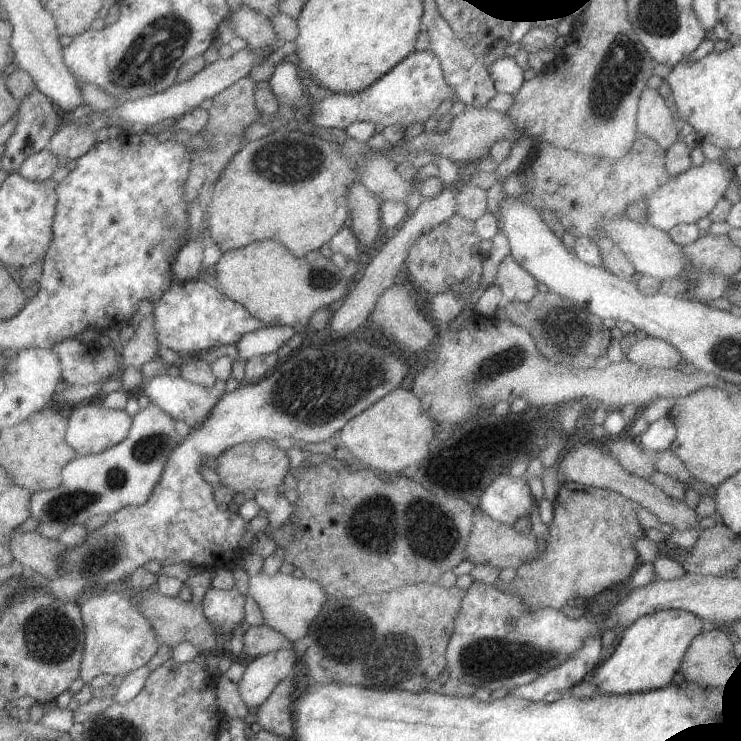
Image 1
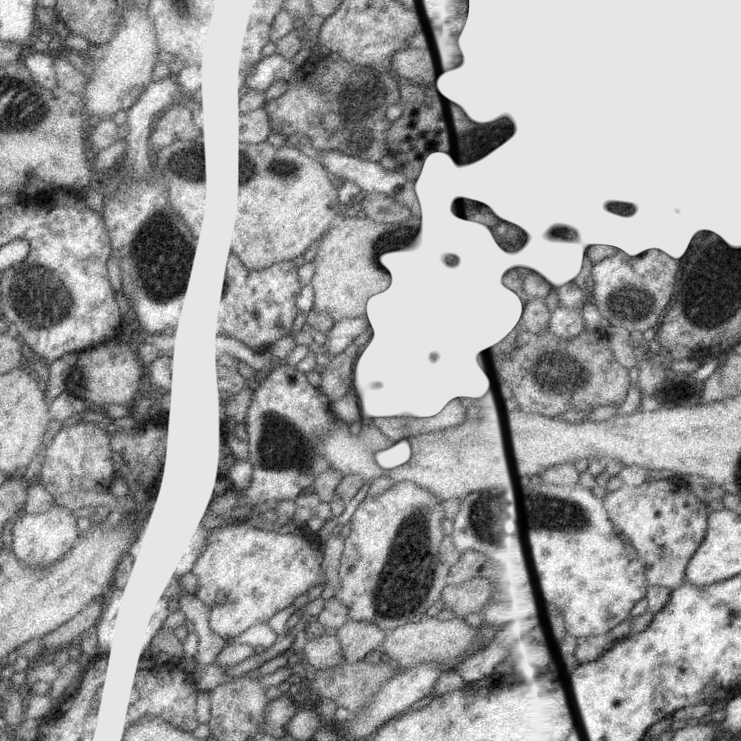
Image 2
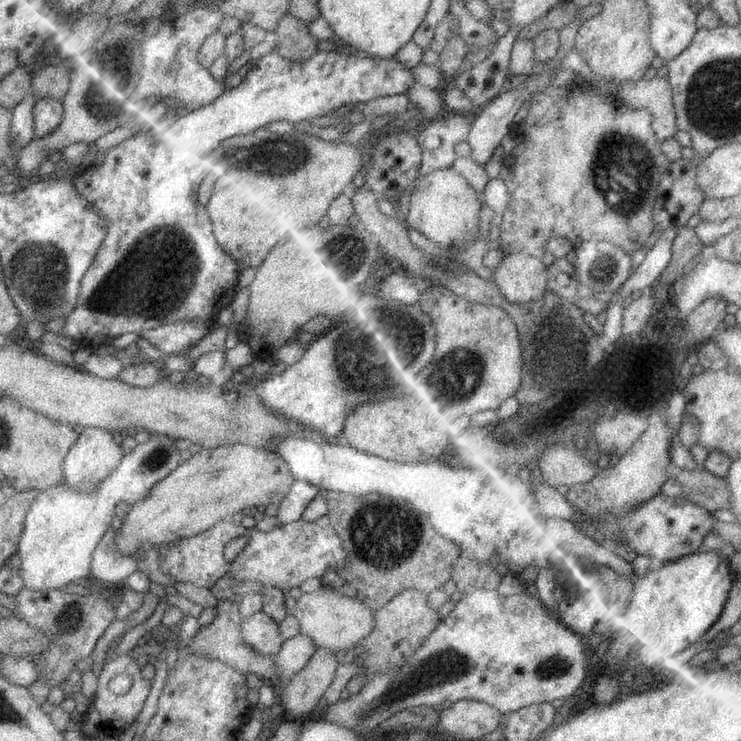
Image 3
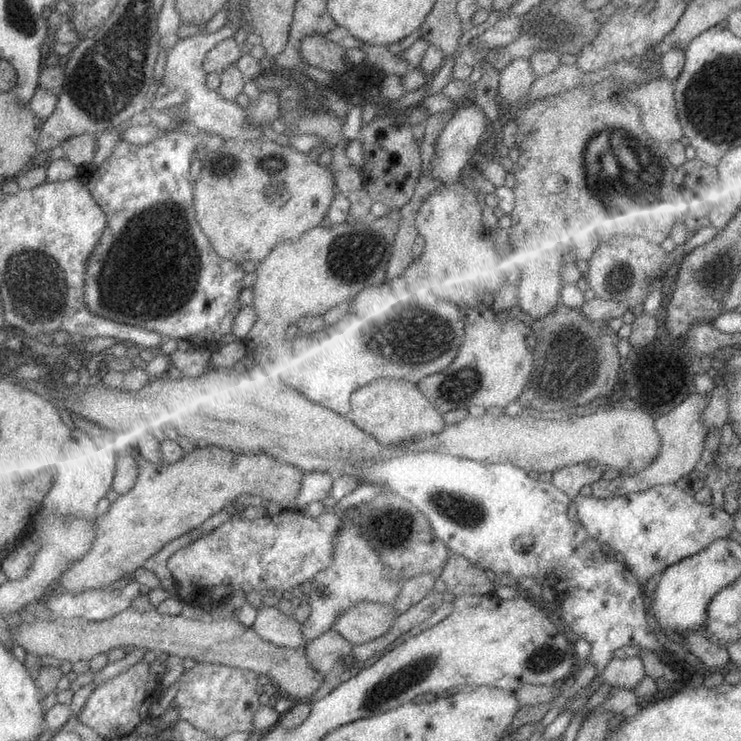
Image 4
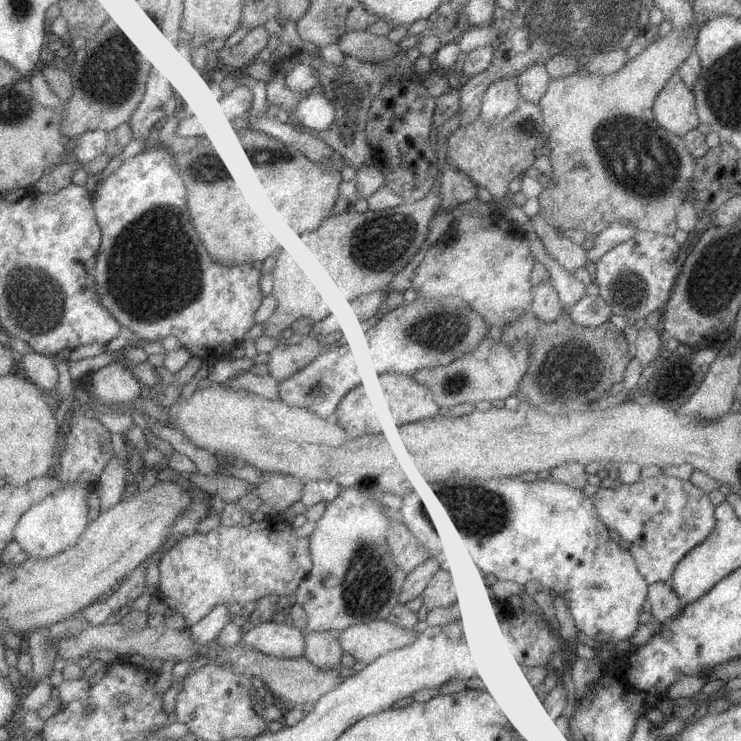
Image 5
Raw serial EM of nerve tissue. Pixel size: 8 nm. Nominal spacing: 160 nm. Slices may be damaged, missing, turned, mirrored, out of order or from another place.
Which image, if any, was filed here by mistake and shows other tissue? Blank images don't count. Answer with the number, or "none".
none

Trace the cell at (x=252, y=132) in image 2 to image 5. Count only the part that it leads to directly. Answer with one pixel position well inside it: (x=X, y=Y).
(x=234, y=106)

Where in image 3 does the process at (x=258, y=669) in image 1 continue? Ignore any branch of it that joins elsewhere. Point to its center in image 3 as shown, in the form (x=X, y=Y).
(x=296, y=653)

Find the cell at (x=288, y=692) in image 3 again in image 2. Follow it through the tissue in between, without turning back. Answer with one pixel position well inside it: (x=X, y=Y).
(x=357, y=640)

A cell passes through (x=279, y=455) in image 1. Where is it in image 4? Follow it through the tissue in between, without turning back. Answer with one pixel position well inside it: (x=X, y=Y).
(x=169, y=500)

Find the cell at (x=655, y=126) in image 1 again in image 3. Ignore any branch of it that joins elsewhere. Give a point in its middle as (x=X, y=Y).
(x=655, y=95)

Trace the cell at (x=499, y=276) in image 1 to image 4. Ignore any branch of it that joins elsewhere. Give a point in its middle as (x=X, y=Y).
(x=537, y=293)

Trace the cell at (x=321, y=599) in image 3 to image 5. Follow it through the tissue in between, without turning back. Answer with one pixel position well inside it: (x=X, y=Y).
(x=367, y=641)

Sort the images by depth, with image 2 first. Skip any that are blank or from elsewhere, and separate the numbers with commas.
2, 5, 4, 3, 1

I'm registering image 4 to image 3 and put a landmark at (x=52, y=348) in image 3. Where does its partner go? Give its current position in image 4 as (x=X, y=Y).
(x=41, y=344)

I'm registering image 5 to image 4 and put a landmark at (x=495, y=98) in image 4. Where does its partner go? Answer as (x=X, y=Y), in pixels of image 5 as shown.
(x=512, y=90)

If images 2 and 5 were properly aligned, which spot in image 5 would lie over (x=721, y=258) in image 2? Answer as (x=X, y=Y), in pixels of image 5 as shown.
(x=722, y=253)

